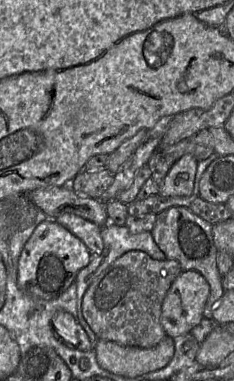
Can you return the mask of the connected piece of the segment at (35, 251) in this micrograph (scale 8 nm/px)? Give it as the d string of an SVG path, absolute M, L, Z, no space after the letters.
M54 219L41 222L25 243L18 261L18 286L26 294L40 299L54 299L75 282L78 272L92 255L86 245Z

